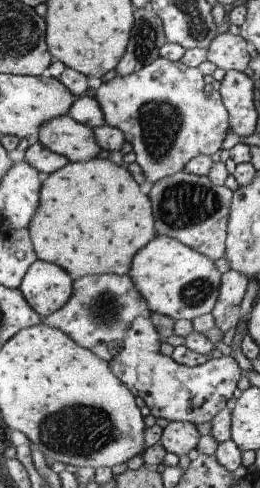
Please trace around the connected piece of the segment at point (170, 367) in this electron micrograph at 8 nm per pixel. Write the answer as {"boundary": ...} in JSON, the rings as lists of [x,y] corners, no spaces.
{"boundary":[[[94,274],[87,275],[73,282],[72,295],[58,309],[42,319],[45,324],[53,328],[61,329],[72,338],[79,346],[92,351],[94,355],[106,360],[113,374],[136,396],[144,400],[150,413],[157,419],[164,417],[168,421],[206,423],[222,409],[226,403],[234,397],[234,391],[238,387],[238,380],[242,373],[240,366],[232,356],[222,356],[218,359],[208,358],[202,365],[188,367],[176,363],[172,356],[160,354],[162,342],[157,329],[151,320],[151,310],[139,290],[134,287],[132,278],[126,274]]]}

